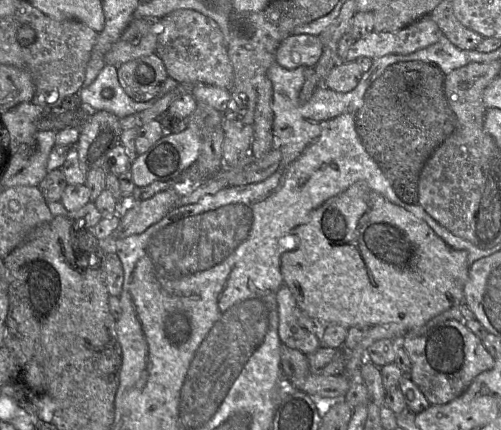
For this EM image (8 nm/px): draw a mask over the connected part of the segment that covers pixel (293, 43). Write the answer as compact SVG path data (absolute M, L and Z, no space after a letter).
M293 34L284 39L276 52L276 62L285 69L315 67L322 56L319 36Z

